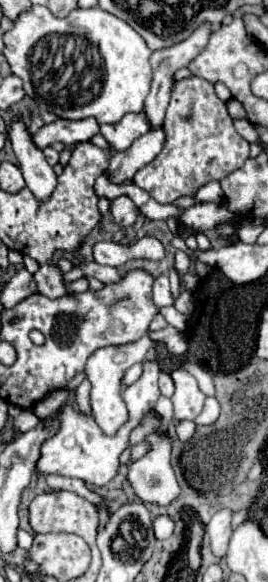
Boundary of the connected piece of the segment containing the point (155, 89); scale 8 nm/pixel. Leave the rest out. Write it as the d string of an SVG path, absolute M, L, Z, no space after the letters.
M199 26L199 30L195 30L187 40L171 48L155 50L151 54L153 82L151 82L151 92L145 100L145 112L151 126L161 126L169 98L171 98L171 88L175 84L173 74L179 68L189 66L189 62L207 46L211 28L213 26Z

